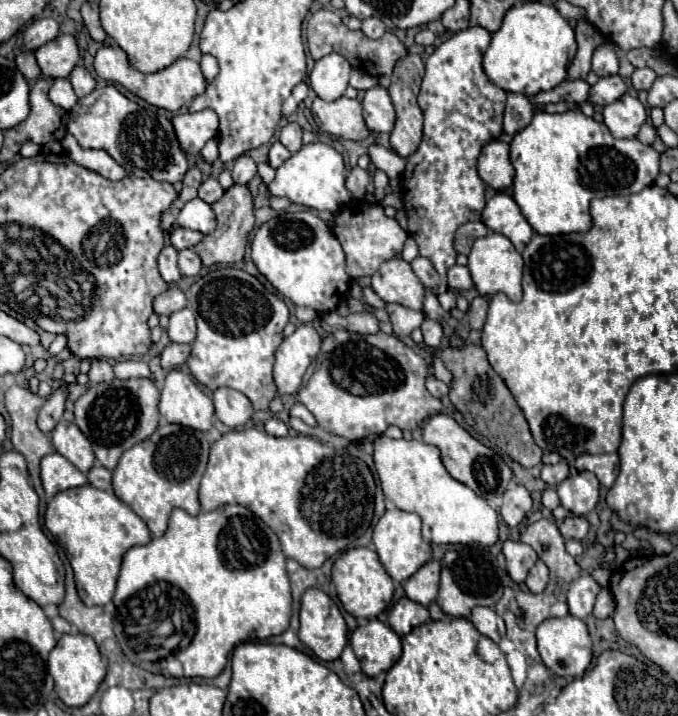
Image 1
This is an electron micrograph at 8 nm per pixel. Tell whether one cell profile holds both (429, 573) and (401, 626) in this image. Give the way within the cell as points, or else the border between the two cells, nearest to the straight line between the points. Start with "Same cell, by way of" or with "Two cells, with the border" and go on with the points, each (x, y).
Two cells, with the border (405, 596), (411, 599), (411, 601), (416, 601), (417, 603), (419, 603), (419, 605), (429, 607)

